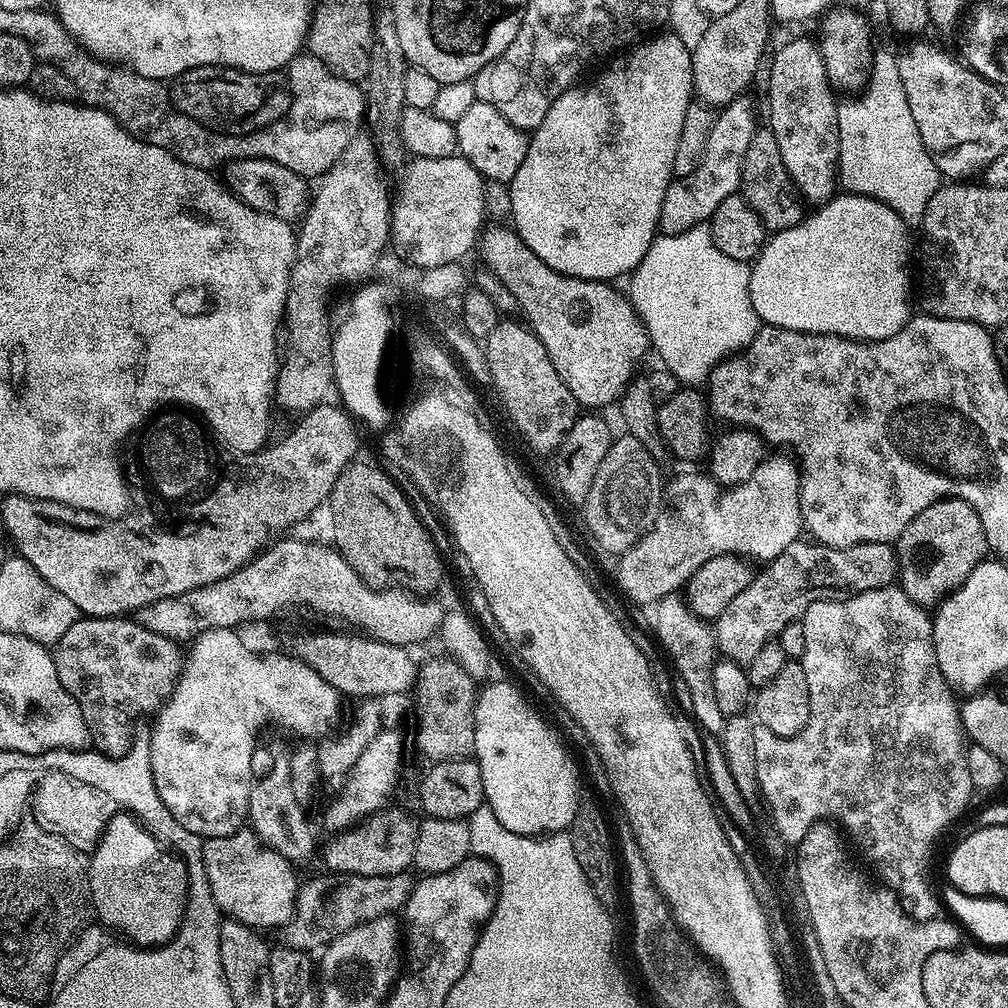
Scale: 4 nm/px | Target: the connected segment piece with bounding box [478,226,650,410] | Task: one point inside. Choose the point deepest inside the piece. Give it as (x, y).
(595, 337)

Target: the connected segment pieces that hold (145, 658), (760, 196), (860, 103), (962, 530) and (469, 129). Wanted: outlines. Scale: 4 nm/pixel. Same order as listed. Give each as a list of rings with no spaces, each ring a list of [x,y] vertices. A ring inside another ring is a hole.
[[[119,616],[81,618],[70,626],[70,630],[66,630],[66,634],[62,634],[60,641],[54,645],[58,678],[62,686],[70,690],[74,702],[78,702],[95,751],[101,752],[109,760],[116,760],[132,751],[132,731],[136,728],[136,720],[159,713],[165,699],[176,689],[185,661],[179,647],[181,645],[175,639],[155,633],[135,619]]]
[[[761,127],[754,134],[754,138],[750,142],[750,150],[744,159],[744,173],[740,182],[744,199],[748,200],[750,206],[760,215],[765,229],[769,233],[775,234],[782,230],[790,230],[803,222],[806,215],[805,201],[802,199],[799,189],[796,188],[796,183],[793,182],[786,170],[786,162],[782,162],[782,150],[778,150],[778,138],[774,138],[771,128]]]
[[[878,51],[871,57],[871,71],[868,74],[867,83],[862,91],[853,100],[841,99],[836,105],[836,117],[838,118],[838,134],[840,135],[840,163],[838,165],[838,184],[845,193],[854,196],[869,196],[894,210],[909,225],[919,225],[926,214],[926,206],[930,206],[930,198],[934,198],[936,191],[942,187],[942,177],[940,171],[936,169],[936,164],[932,160],[932,155],[926,150],[922,142],[922,134],[918,134],[918,125],[914,122],[914,114],[910,114],[910,102],[906,98],[906,90],[902,90],[902,74],[898,74],[898,62],[893,53]]]
[[[945,498],[934,501],[906,530],[902,530],[900,539],[895,541],[896,559],[898,561],[898,584],[904,589],[904,593],[915,604],[921,606],[935,605],[953,589],[959,588],[961,582],[972,572],[974,566],[978,566],[981,560],[989,555],[988,539],[982,530],[982,522],[978,514],[962,499]]]
[[[477,100],[462,118],[454,125],[456,133],[456,147],[459,155],[464,156],[478,170],[485,181],[497,180],[500,186],[507,185],[508,181],[518,174],[518,166],[522,166],[522,158],[526,158],[529,137],[523,131],[508,121],[494,106]]]

